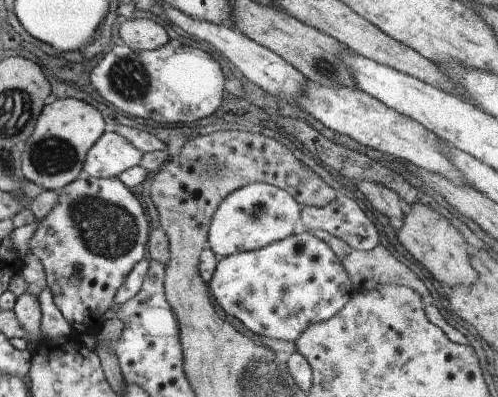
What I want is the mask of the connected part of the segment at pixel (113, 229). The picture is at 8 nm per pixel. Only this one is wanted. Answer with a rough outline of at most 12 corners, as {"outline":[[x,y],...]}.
{"outline":[[118,178],[56,191],[30,254],[75,335],[101,329],[149,223]]}

